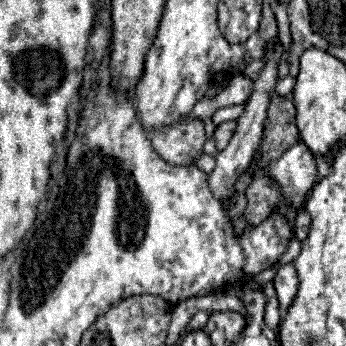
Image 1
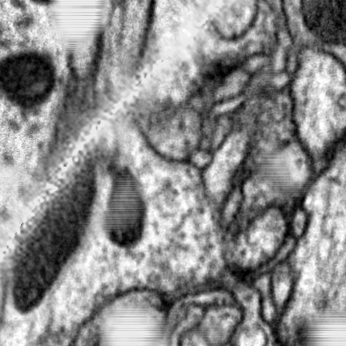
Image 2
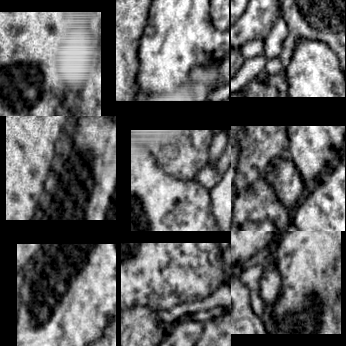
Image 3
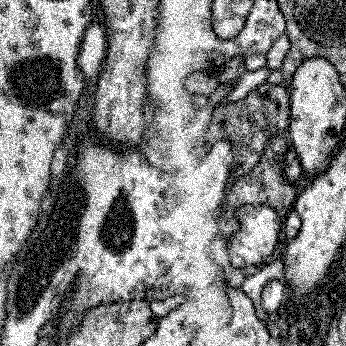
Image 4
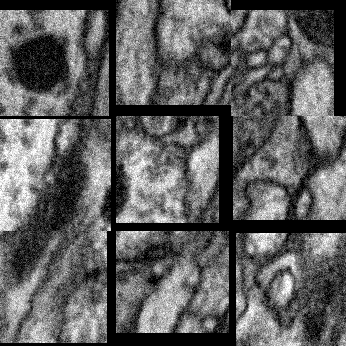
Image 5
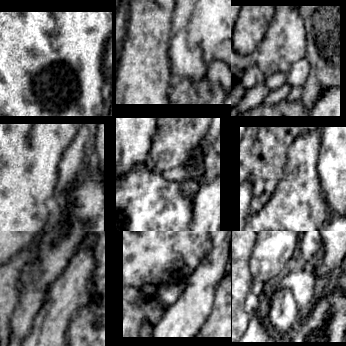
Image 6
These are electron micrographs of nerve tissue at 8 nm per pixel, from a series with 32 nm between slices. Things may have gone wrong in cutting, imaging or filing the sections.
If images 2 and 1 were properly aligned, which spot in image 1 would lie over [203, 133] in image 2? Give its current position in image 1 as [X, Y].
[207, 138]

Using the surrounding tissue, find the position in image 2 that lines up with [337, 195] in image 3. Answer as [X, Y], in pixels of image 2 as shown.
[344, 180]

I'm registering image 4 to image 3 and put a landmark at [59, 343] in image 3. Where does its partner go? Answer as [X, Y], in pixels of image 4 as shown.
[43, 336]

